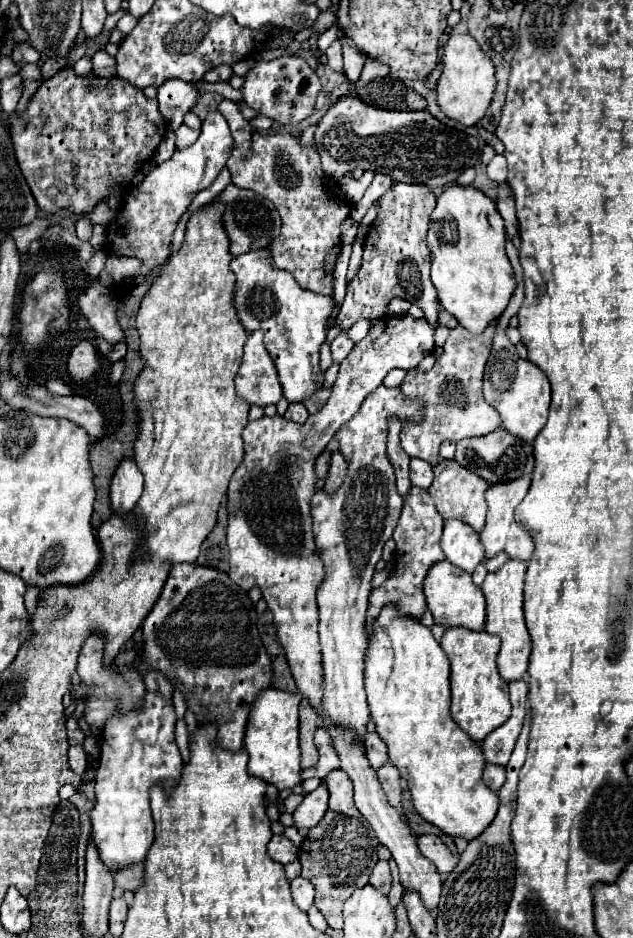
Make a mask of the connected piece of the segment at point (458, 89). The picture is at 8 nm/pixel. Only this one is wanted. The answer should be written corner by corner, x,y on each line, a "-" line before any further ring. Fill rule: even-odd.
451,35
443,47
443,71
437,81
437,105
449,117
461,125
475,125
491,105
495,91
495,67
487,55
479,49
471,35

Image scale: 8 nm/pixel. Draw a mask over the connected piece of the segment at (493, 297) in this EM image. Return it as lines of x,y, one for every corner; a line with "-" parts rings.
447,185
443,193
437,199
437,207
431,213
427,243
431,249
430,277
435,285
438,301
445,311
449,311
461,327
465,327
471,333
483,333
485,327
501,317
505,307
509,305
509,299
513,297
517,289
515,271
505,255
505,227
503,219
497,213
495,203
475,187
459,187
459,185

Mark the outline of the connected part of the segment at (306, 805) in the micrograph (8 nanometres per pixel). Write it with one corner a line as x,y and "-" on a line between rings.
323,783
313,793
305,795
303,803
293,813
295,827
299,827
299,829
301,827
305,827
305,829
315,827
321,821
321,817
325,815
325,811
327,811
327,799
329,799
327,785
323,785

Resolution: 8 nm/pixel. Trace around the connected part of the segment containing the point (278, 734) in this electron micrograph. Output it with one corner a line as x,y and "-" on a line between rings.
267,689
259,693
251,707
245,749
249,753
247,771
265,783
275,785
279,791
301,785
301,751
299,751
299,695
285,693
279,689

